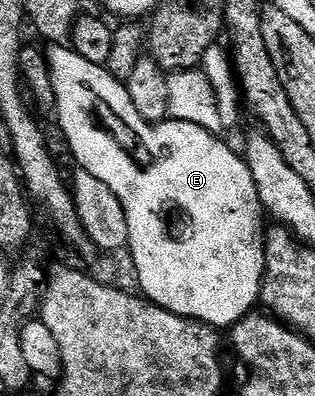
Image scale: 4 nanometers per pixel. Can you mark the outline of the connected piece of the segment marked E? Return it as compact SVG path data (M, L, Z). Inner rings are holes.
M49 44L45 52L45 61L51 70L51 86L55 90L55 117L61 123L61 132L73 151L77 168L87 170L87 174L95 174L99 182L111 189L111 194L119 202L125 215L125 225L129 235L127 256L133 259L133 268L137 271L137 284L142 288L144 299L151 304L158 304L169 312L186 316L189 320L200 320L202 324L211 324L218 330L232 329L244 316L249 315L258 307L261 298L261 279L265 273L265 233L267 231L266 217L263 215L261 199L255 190L255 178L251 178L251 170L240 155L228 149L220 135L213 135L207 129L195 126L191 122L170 120L168 118L159 124L148 124L135 110L135 102L131 102L128 87L122 81L116 80L103 64L87 62L83 54L79 54L69 44Z

